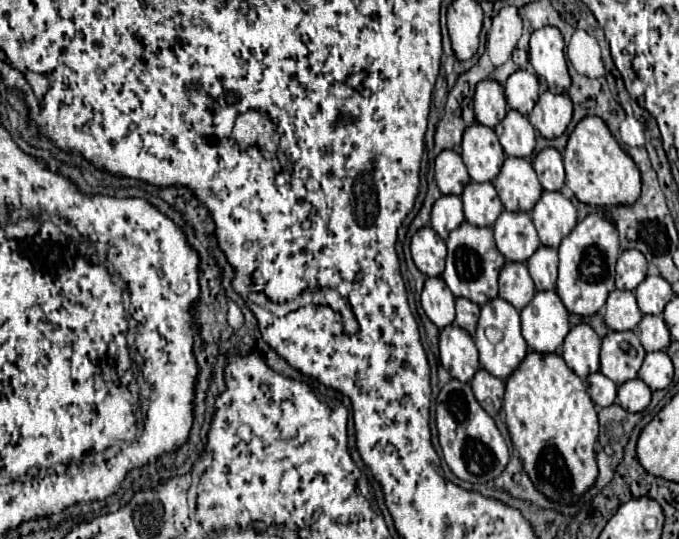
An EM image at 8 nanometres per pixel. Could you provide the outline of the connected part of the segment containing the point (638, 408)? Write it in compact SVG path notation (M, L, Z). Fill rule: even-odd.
M639 378L629 380L629 382L619 386L617 402L619 402L621 408L625 408L625 410L629 410L633 414L643 412L651 402L651 390Z

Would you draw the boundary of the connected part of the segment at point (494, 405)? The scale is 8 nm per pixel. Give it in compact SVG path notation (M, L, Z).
M479 370L471 382L473 394L479 402L479 406L489 414L495 416L503 408L503 392L505 392L505 382L491 376L485 370Z

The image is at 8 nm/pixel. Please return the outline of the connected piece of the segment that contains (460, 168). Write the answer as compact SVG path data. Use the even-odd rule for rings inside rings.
M445 150L437 156L435 180L441 194L457 194L457 196L461 196L461 190L471 182L461 156L453 150Z

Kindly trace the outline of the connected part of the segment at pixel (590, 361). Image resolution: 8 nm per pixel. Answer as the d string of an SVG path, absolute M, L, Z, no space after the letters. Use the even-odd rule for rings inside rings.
M587 324L573 326L561 346L561 358L567 366L585 380L589 374L599 372L599 350L601 338Z

